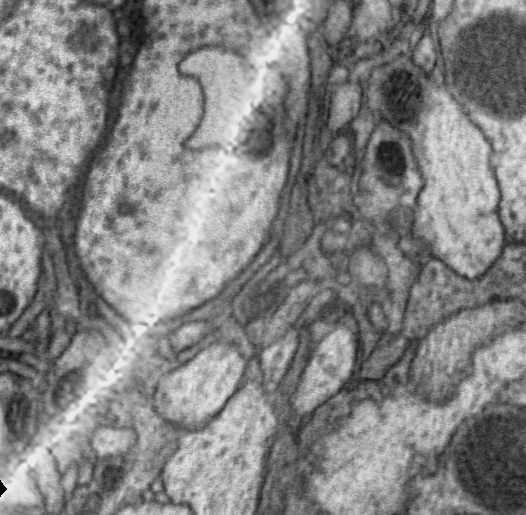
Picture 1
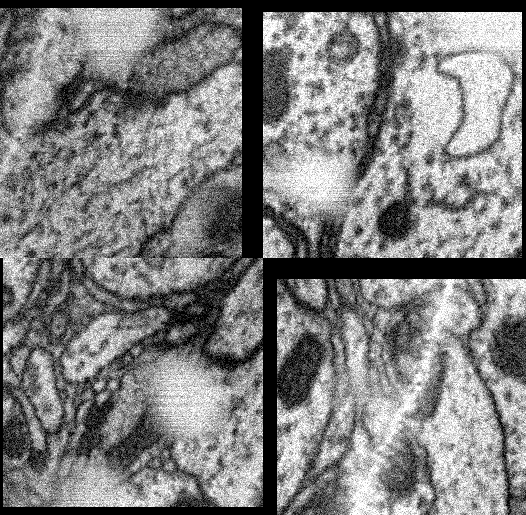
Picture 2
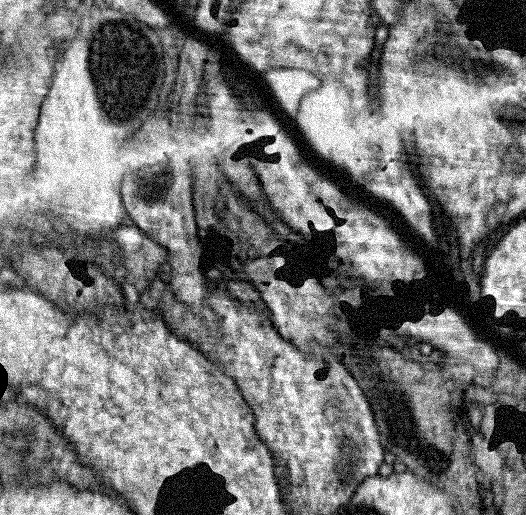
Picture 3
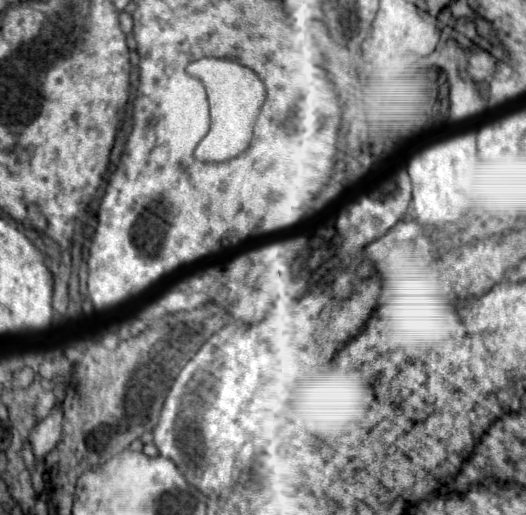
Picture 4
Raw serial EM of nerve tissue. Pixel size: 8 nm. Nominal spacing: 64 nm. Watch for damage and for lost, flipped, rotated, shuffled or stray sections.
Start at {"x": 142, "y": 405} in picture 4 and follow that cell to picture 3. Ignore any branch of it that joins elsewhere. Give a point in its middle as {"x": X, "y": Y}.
{"x": 416, "y": 419}

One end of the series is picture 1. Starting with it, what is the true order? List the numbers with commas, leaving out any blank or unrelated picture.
1, 2, 3, 4

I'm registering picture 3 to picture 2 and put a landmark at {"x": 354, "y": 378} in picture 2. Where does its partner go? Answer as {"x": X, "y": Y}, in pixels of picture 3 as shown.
{"x": 191, "y": 100}

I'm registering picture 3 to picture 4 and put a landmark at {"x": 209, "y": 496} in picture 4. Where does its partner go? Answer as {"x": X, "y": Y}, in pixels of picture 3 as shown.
{"x": 329, "y": 511}

